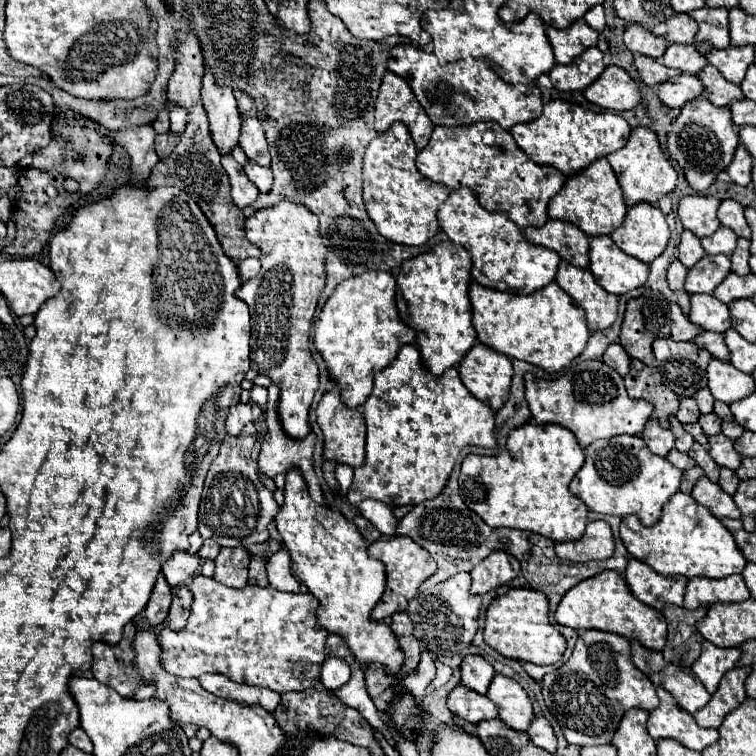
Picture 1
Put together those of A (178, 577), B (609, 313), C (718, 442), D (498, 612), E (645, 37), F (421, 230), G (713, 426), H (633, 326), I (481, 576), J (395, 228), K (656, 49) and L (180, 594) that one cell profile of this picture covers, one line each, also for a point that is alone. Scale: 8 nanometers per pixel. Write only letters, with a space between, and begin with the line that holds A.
A
B
C
D
E K
F J
G
H
I
L

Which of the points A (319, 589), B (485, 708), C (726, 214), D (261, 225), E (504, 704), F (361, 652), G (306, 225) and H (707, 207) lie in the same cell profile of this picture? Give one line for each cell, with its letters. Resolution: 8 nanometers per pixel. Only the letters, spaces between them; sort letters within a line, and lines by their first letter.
A F
B
C
D G
E
H

